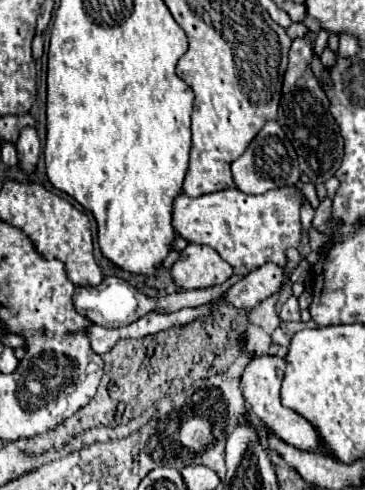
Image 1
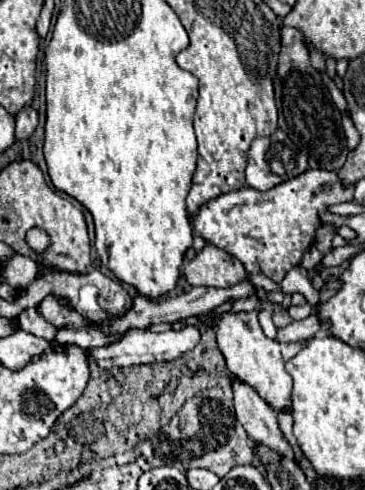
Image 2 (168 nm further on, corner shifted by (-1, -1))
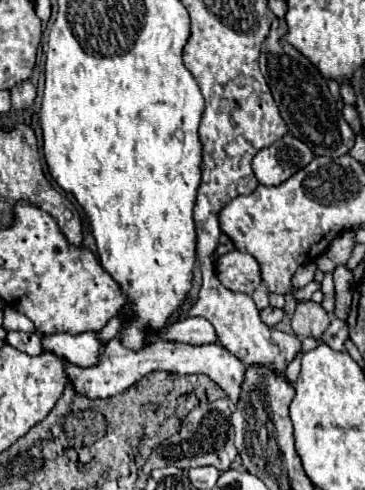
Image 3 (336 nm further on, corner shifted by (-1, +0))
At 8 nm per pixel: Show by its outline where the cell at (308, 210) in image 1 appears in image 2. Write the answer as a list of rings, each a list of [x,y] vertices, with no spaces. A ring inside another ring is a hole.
[[[321,225],[317,228],[315,236],[315,241],[317,243],[314,243],[314,245],[322,254],[325,255],[333,249],[332,239],[334,237],[334,234],[334,227],[332,228],[328,225]]]

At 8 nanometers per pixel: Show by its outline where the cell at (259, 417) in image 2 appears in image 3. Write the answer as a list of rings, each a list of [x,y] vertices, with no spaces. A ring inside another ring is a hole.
[[[160,336],[150,340],[142,350],[134,352],[118,338],[112,338],[104,344],[104,352],[100,356],[100,364],[92,368],[76,368],[76,364],[68,364],[68,360],[62,360],[64,372],[74,388],[76,394],[86,396],[86,398],[110,398],[116,396],[124,390],[128,390],[132,384],[136,384],[142,376],[146,376],[152,370],[164,370],[164,372],[174,372],[174,374],[206,374],[210,376],[216,384],[222,386],[222,390],[228,394],[232,402],[238,402],[240,396],[240,384],[244,380],[244,370],[246,366],[232,356],[224,346],[220,344],[202,344],[202,346],[192,346],[192,344],[180,344],[180,342],[170,342]]]

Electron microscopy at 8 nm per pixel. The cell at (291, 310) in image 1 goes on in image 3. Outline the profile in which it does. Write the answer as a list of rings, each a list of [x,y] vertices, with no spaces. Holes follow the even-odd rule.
[[[266,306],[264,310],[260,310],[260,318],[264,320],[264,324],[268,326],[276,326],[280,320],[282,320],[282,310],[280,308],[272,308],[272,306]]]

